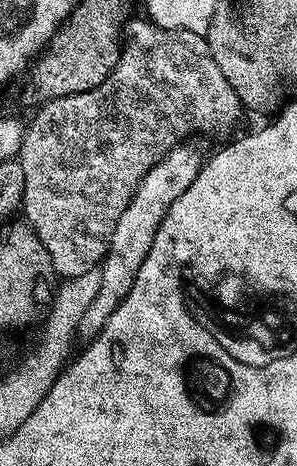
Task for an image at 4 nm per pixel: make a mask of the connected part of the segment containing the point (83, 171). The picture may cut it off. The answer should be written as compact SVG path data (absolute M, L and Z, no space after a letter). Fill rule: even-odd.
M146 18L135 19L128 19L123 26L121 33L123 41L119 50L119 61L105 80L99 86L93 86L93 90L53 98L48 104L40 104L32 115L36 116L32 118L31 124L29 120L23 134L23 145L17 157L25 170L25 194L23 195L21 212L22 215L27 215L24 216L26 223L31 225L37 238L41 238L45 250L49 250L49 258L53 262L56 273L63 278L85 274L85 270L96 267L102 261L103 254L107 251L107 241L111 239L113 234L113 226L117 226L117 218L121 218L125 206L129 206L141 178L145 178L148 170L170 148L176 148L179 144L184 143L188 138L191 138L194 132L211 132L214 128L221 127L222 124L233 123L241 111L239 95L233 90L233 86L229 86L229 82L225 82L225 74L221 74L217 62L213 62L213 54L207 45L206 36L198 36L189 30L165 30L152 24Z

